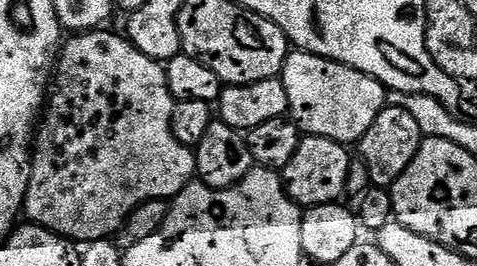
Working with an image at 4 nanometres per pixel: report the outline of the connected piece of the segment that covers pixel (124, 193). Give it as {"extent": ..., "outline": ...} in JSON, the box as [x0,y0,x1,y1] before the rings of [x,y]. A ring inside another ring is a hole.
{"extent":[23,29,196,245],"outline":[[[97,29],[76,33],[72,39],[63,44],[58,52],[58,62],[54,68],[54,78],[50,83],[50,94],[46,99],[46,106],[42,111],[42,118],[38,123],[38,130],[34,135],[32,152],[32,172],[30,173],[30,185],[24,198],[23,214],[29,215],[31,222],[38,227],[44,227],[53,231],[56,235],[62,235],[69,241],[75,241],[80,245],[87,245],[96,239],[107,239],[115,236],[119,227],[126,221],[126,217],[138,205],[142,205],[151,199],[163,199],[171,201],[193,182],[196,175],[196,157],[193,148],[183,147],[174,137],[172,132],[172,114],[176,108],[164,67],[157,60],[146,57],[133,43],[129,43],[123,34],[111,35],[108,29]]]}

